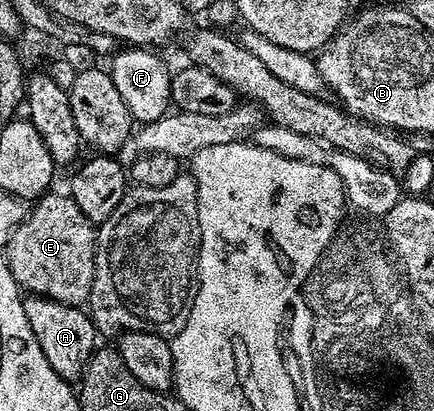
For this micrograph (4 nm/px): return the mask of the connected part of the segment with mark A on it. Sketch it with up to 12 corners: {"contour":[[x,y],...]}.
{"contour":[[25,300],[31,334],[59,378],[80,381],[99,333],[88,311]]}

